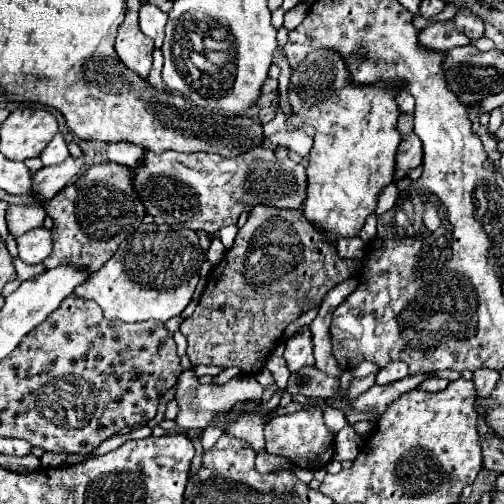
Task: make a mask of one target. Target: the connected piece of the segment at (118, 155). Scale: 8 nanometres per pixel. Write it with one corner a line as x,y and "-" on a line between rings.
109,144
107,146
107,160
119,162
123,166
139,168
145,162
145,150
135,148
133,144

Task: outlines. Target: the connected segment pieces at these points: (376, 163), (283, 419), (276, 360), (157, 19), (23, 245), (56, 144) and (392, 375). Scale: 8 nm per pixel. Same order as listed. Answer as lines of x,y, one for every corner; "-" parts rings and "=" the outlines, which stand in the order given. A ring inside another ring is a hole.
327,48
309,52
305,60
301,60
299,66
291,72
287,100
293,118
289,118
287,124
311,124
315,128
315,142
307,156
309,188
307,200
303,204
303,214
307,216
307,220
323,228
331,242
335,242
339,236
357,236
365,224
365,218
375,212
379,192
393,182
397,148
401,144
401,134
397,132
397,118
401,116
401,110
395,98
401,88
401,82
385,84
381,80
369,86
357,86
351,78
347,60
339,56
339,52
=
317,408
299,410
289,416
275,416
271,422
265,424
265,442
269,454
283,456
293,466
307,470
325,468
333,460
333,452
335,452
335,434
325,426
323,414
=
269,356
269,360
267,360
265,366
271,370
273,380
279,386
279,390
285,390
287,380
289,380
289,374
291,374
289,368
287,368
287,364
285,364
285,360
279,358
279,356
=
143,4
139,10
139,24
143,34
147,34
149,38
155,40
155,48
161,48
163,44
163,30
165,30
165,22
167,22
167,14
161,12
157,6
153,4
=
35,228
31,232
25,232
23,236
17,238
19,244
19,258
27,264
39,264
47,258
47,254
51,254
51,232
41,228
=
57,134
51,144
43,150
43,156
39,156
43,160
43,166
51,166
51,164
59,164
69,156
69,148
67,142
63,138
63,134
=
391,362
391,364
387,364
383,370
379,370
377,372
377,384
391,384
391,382
395,382
395,380
401,380
401,378
405,378
409,374
409,368
407,368
407,364
405,362

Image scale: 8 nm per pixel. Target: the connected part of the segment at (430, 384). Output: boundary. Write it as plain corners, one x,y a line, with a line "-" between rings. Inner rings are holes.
431,378
431,380
425,380
419,390
425,390
425,392
441,392
445,390
449,384
449,380
443,380
443,378

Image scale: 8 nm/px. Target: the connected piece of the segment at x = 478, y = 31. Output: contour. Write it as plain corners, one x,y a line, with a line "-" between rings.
459,8
459,14
453,20
455,20
457,28
461,32
465,32
473,42
479,40
483,36
483,32
485,32
483,20
479,16
475,16
473,12
467,12
467,8

